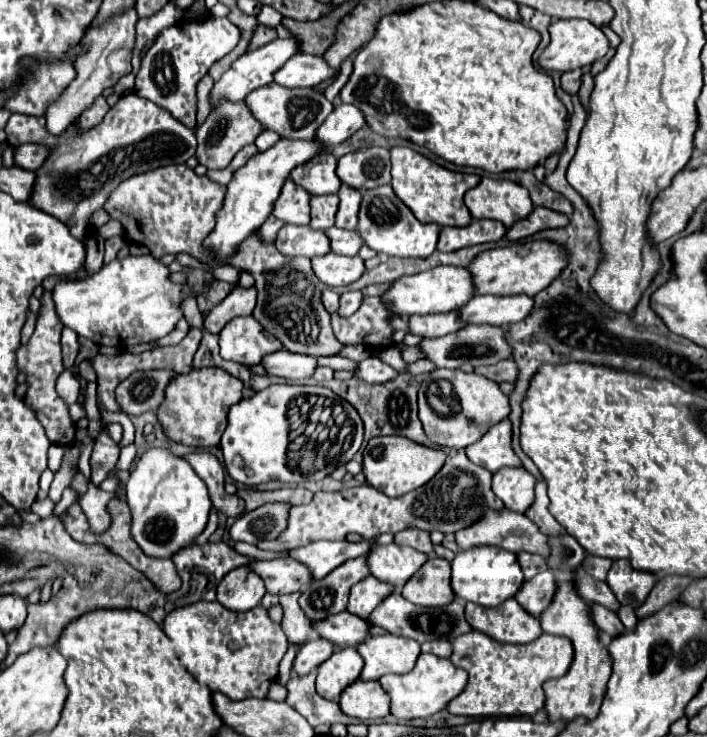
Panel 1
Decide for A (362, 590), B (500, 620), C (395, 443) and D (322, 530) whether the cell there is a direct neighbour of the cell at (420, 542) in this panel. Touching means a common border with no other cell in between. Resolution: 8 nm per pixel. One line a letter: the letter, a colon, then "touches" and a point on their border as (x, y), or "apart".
A: apart
B: apart
C: apart
D: touches (413, 528)

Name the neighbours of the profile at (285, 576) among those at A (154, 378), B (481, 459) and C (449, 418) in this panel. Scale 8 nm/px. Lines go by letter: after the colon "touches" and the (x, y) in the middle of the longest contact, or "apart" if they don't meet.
A: apart
B: apart
C: apart

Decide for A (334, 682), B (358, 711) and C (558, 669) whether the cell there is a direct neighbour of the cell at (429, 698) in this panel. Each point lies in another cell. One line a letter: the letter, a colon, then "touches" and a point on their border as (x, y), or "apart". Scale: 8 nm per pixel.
A: apart
B: touches (387, 695)
C: touches (465, 684)

